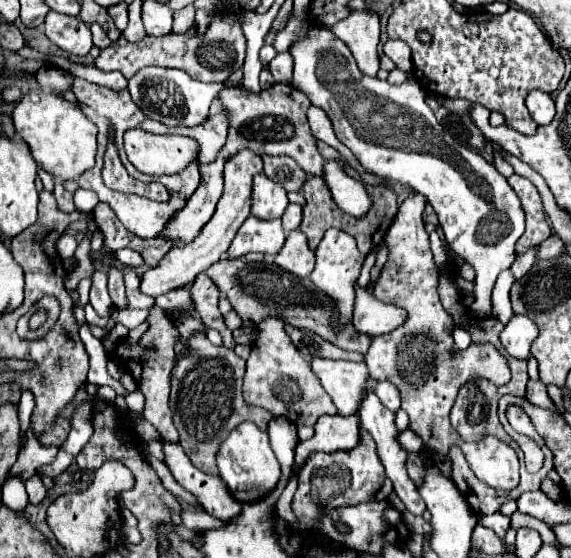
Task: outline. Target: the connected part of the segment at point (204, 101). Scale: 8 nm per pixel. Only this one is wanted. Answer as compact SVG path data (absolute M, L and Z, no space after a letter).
M141 68L129 80L129 94L145 116L163 122L165 126L197 126L209 116L211 102L227 84L205 84L177 68Z

